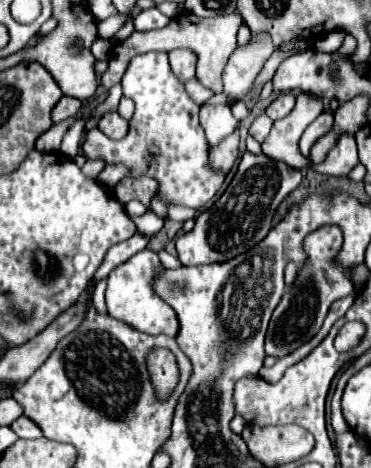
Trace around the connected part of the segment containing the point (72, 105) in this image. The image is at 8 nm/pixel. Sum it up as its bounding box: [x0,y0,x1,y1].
[52,97,82,123]

